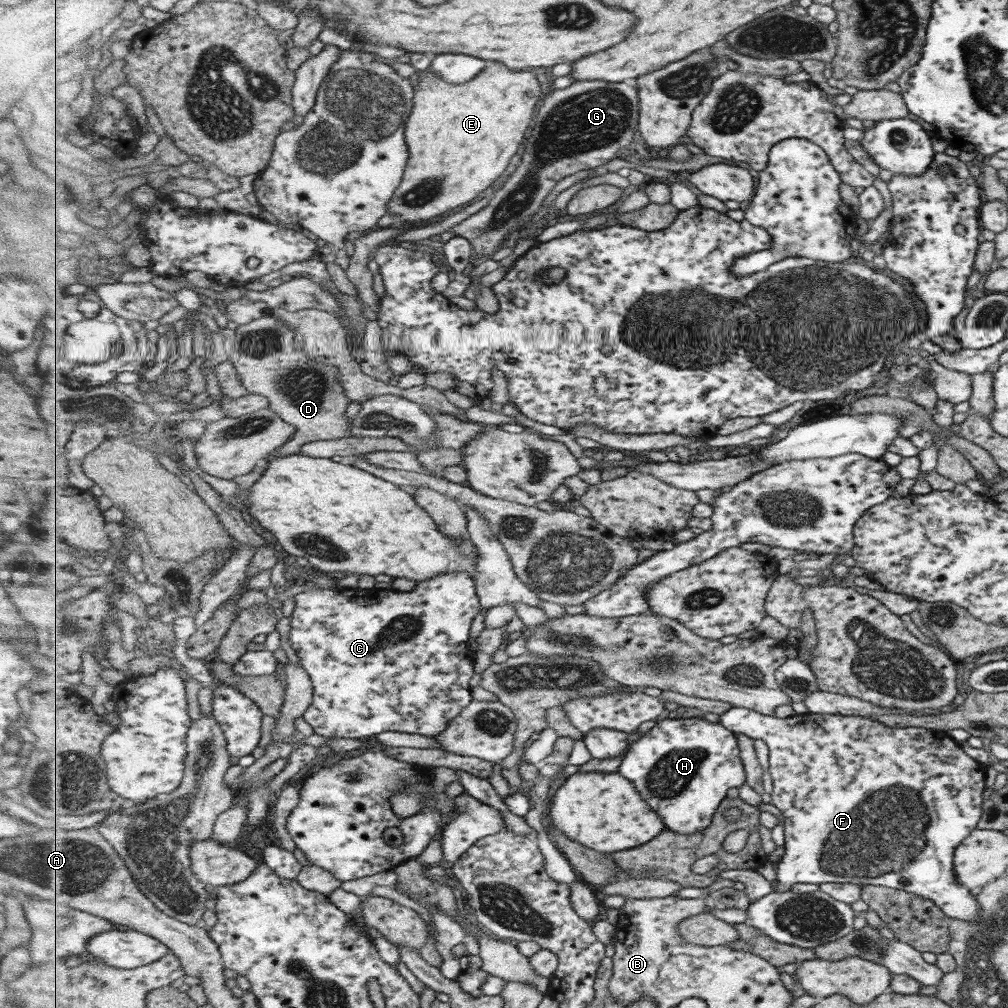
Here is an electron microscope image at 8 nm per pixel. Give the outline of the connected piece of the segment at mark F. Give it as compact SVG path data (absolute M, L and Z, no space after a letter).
M731 707L720 715L719 721L729 730L746 734L751 738L759 738L769 748L769 772L773 780L771 803L782 812L785 841L784 855L774 865L776 870L774 891L787 892L793 884L806 883L821 885L825 883L873 885L889 889L904 890L917 896L933 901L949 918L956 918L968 923L974 923L979 916L978 904L969 890L957 883L953 875L953 852L956 847L968 837L979 822L982 814L982 798L985 784L983 773L986 767L963 753L959 742L951 739L946 732L919 727L889 728L880 722L867 717L857 717L840 714L795 714L792 717L777 718L765 715L750 708Z

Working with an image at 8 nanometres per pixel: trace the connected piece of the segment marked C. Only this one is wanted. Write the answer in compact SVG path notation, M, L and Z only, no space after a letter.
M455 571L440 574L439 577L427 581L419 581L414 589L408 592L381 589L312 589L293 595L294 609L291 615L289 642L297 652L305 670L310 674L314 697L312 705L302 718L313 728L313 732L326 738L367 738L387 730L407 732L409 734L422 734L429 738L437 738L447 730L449 723L463 712L463 709L472 704L471 684L469 680L475 676L473 669L474 651L469 647L469 632L471 622L481 610L477 597L476 581L469 571Z

